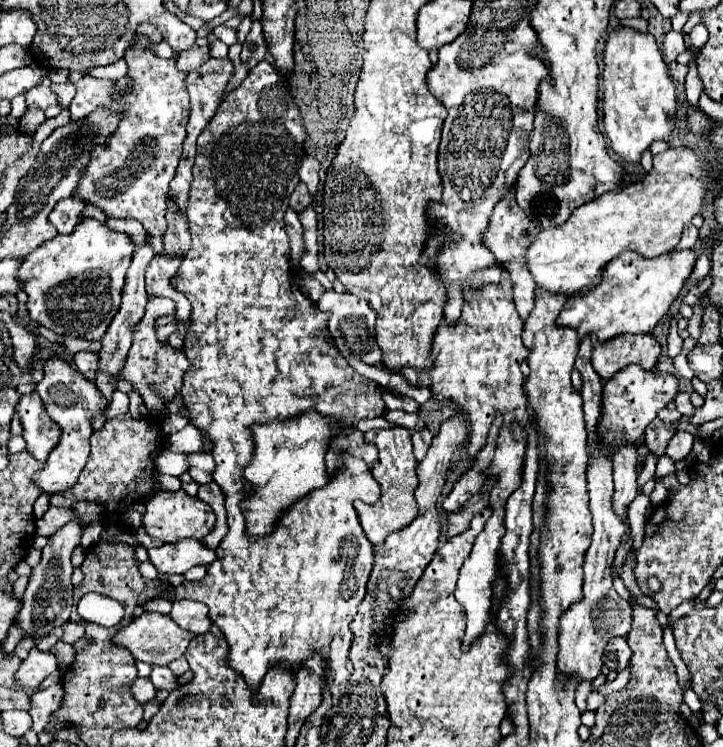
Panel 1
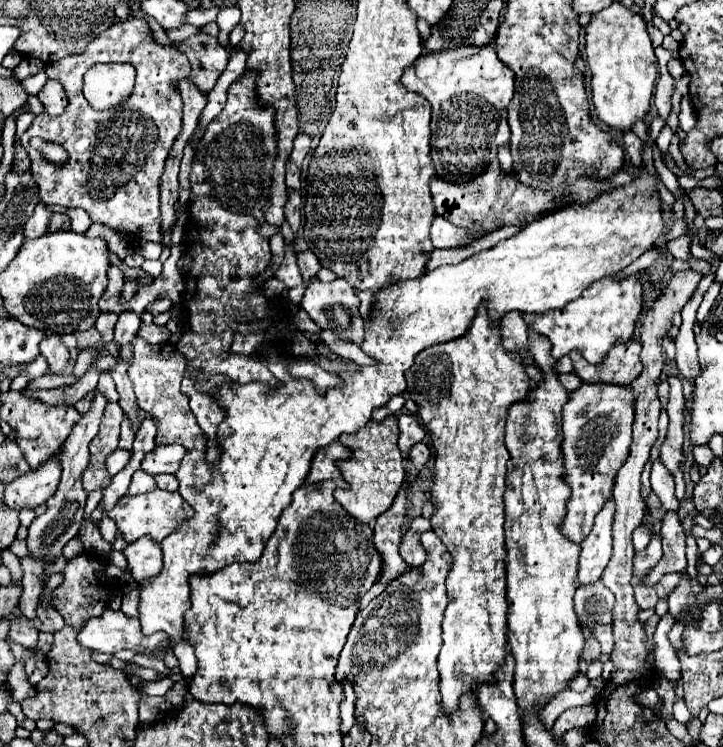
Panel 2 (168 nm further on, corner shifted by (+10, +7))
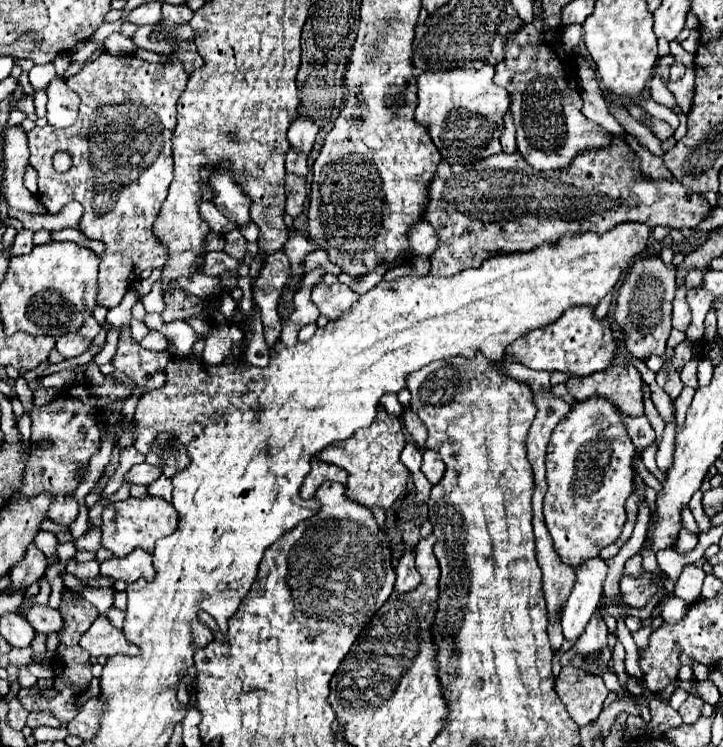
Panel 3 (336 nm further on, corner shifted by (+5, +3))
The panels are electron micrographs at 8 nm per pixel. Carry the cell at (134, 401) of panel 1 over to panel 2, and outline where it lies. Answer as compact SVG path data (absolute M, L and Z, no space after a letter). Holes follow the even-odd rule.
M127 415L121 423L121 433L118 447L121 449L132 450L132 445L135 439L135 432L132 430Z

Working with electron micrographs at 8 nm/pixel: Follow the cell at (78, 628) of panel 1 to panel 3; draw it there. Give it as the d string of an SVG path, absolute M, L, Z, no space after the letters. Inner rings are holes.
M33 605L27 609L25 615L33 629L41 633L53 633L63 625L61 613L57 609L51 609L49 605Z

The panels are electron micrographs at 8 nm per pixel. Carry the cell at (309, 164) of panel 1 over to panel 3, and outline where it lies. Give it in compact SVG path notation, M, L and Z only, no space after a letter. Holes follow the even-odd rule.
M297 115L297 117L293 119L291 127L289 127L289 143L291 143L293 147L297 147L301 153L309 155L317 131L319 131L319 127L317 127L309 117Z

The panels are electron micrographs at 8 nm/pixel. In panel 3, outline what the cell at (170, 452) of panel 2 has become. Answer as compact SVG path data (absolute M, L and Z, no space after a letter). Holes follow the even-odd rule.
M139 463L129 469L129 473L123 477L123 481L129 485L151 485L159 475L161 475L161 469L157 469L155 465Z

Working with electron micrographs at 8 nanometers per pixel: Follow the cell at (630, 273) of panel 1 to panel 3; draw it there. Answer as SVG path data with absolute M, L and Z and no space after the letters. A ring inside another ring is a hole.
M573 307L567 309L561 321L547 325L545 329L533 329L521 341L515 341L505 349L517 363L535 369L535 371L563 371L577 377L591 375L597 371L605 371L615 357L617 343L613 339L613 331L607 319L595 319L593 309Z

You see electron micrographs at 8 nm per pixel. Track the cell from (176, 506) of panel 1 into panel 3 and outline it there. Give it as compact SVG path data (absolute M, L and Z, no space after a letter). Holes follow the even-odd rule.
M143 497L143 499L125 499L119 503L111 503L103 509L103 523L101 523L101 547L109 549L115 557L125 557L133 549L143 549L153 553L155 541L161 537L171 535L177 529L177 511L171 503L157 499L157 497Z

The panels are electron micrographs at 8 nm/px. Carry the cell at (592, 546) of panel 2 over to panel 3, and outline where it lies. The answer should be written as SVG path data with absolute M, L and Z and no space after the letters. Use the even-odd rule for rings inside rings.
M593 557L593 561L585 561L575 569L577 581L569 601L563 607L561 625L567 641L575 645L579 635L583 633L589 617L595 613L601 597L603 597L603 581L607 577L607 561L601 557Z

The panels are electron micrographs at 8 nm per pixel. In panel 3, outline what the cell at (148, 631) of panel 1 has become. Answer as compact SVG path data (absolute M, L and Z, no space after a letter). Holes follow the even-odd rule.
M99 615L95 619L95 623L83 633L79 645L89 651L89 655L93 657L111 657L111 655L117 655L117 653L123 653L123 655L137 655L139 649L129 643L125 639L125 635L115 629L109 619L105 615Z

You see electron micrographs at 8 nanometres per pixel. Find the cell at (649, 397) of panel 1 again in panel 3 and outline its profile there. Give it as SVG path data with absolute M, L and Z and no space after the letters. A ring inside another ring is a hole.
M593 399L583 403L573 403L573 409L561 425L551 435L545 455L547 467L547 493L543 501L543 515L549 535L553 537L553 547L563 563L577 567L591 557L597 557L599 551L611 543L615 543L621 535L621 529L627 521L625 515L625 499L633 491L633 469L631 457L635 453L633 443L629 441L623 425L621 413L609 405L609 401Z

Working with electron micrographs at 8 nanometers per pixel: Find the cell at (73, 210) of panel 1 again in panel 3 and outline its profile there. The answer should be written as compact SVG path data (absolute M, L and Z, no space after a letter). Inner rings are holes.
M23 229L17 233L9 253L11 253L11 257L17 257L17 255L27 255L31 249L33 249L33 231Z

